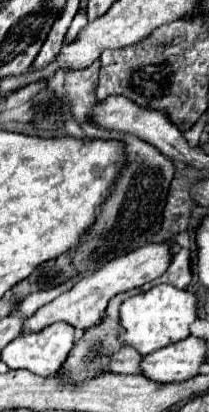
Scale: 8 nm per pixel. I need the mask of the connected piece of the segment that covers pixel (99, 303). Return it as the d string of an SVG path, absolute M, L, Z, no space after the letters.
M169 241L151 243L151 245L139 247L139 249L127 253L123 257L117 257L117 259L109 261L107 265L103 265L101 269L97 269L95 273L81 279L67 293L63 293L57 299L53 299L51 303L39 307L35 311L35 315L25 319L25 325L23 325L21 333L37 333L37 331L49 327L51 323L59 323L59 321L65 321L71 327L75 327L79 331L85 331L85 329L89 329L89 327L93 327L93 325L97 325L101 321L111 297L115 297L117 293L141 287L143 283L149 283L149 281L161 277L167 271L169 261L171 261L169 259Z

